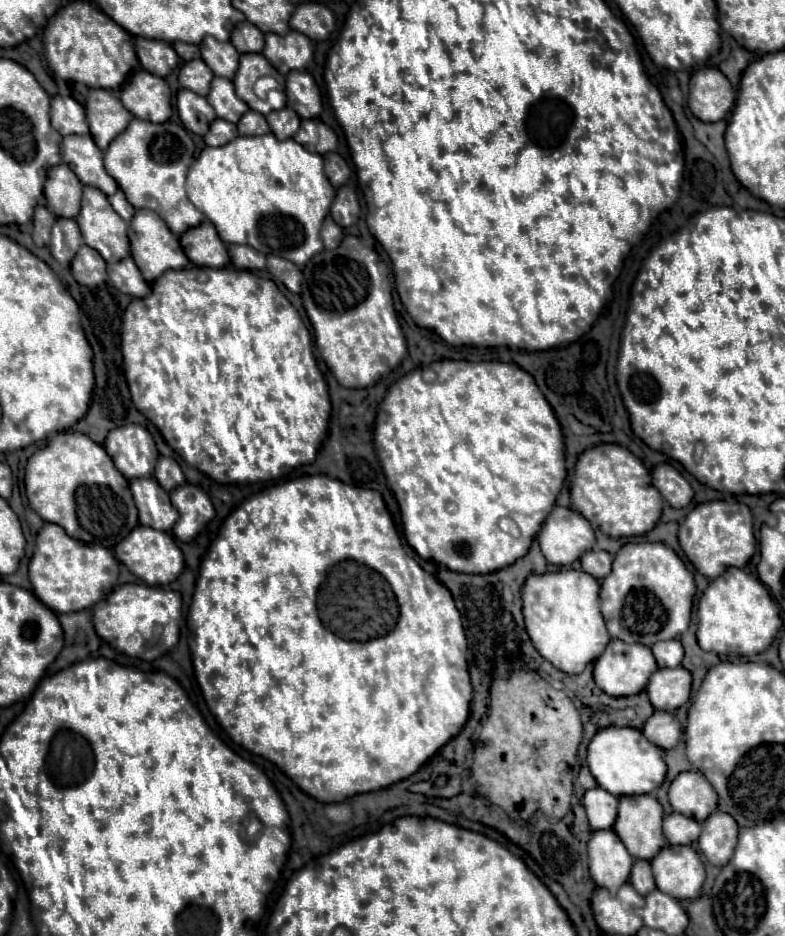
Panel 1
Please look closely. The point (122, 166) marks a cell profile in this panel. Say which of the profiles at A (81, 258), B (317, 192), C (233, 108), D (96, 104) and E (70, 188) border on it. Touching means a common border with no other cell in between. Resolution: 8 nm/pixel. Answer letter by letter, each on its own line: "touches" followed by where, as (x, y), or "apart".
A: apart
B: touches (187, 194)
C: apart
D: touches (117, 134)
E: apart

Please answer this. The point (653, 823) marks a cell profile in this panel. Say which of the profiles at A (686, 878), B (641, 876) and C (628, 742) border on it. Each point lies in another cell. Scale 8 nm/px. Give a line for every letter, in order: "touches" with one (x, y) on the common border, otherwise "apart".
A: touches (657, 852)
B: touches (642, 859)
C: touches (635, 794)

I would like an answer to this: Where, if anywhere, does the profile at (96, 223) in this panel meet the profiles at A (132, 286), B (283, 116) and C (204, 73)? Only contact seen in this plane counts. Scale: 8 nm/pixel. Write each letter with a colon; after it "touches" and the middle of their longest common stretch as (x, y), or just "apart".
A: touches (119, 260)
B: apart
C: apart

